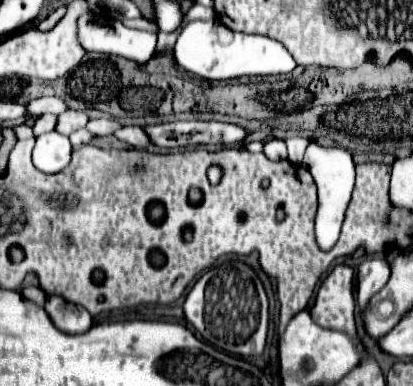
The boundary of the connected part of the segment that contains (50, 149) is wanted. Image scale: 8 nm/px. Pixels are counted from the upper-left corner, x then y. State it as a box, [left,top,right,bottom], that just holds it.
[34,131,72,173]

